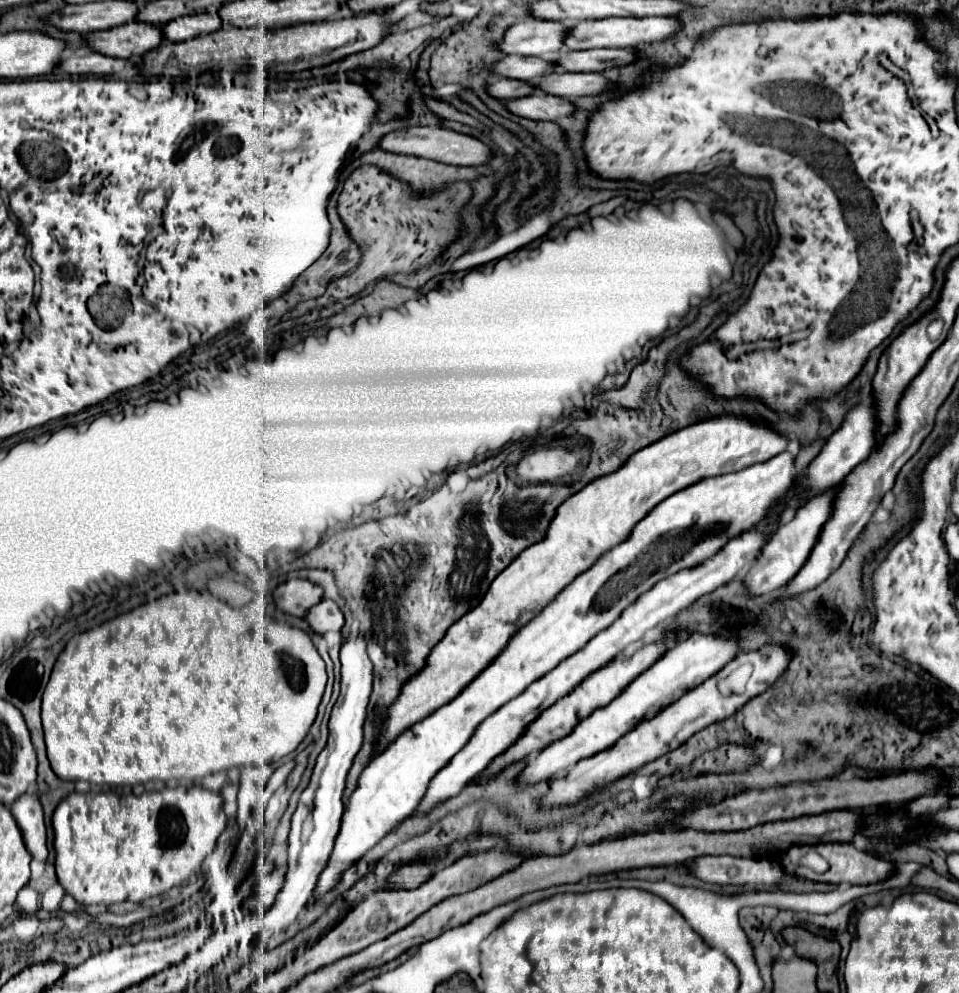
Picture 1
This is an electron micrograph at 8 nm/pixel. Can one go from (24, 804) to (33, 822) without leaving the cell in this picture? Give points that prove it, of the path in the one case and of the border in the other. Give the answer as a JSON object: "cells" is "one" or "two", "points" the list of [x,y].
{"cells":"one","points":[[30,821]]}

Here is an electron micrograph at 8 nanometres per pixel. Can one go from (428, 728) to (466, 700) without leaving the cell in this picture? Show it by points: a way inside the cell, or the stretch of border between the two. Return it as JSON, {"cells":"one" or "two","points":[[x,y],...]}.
{"cells":"one","points":[[446,713]]}

